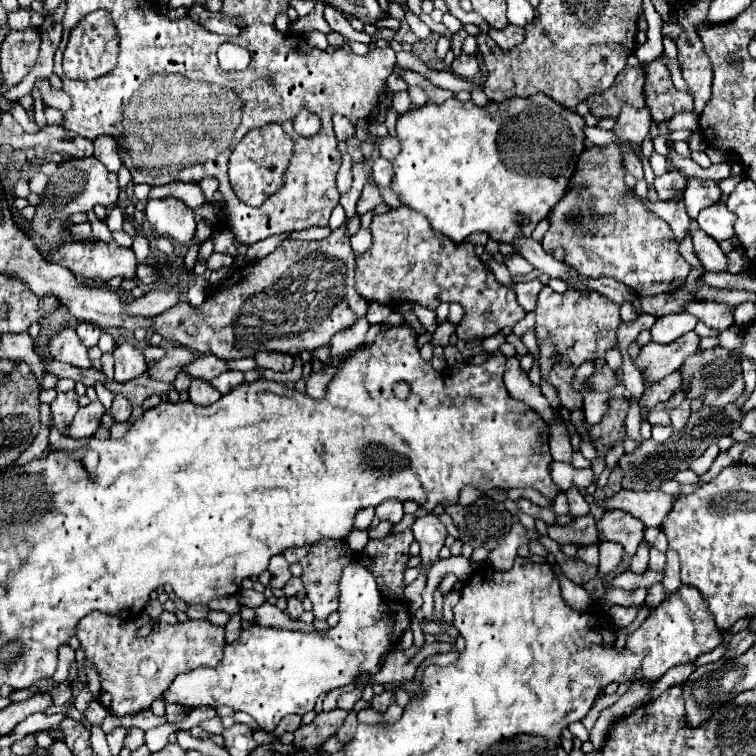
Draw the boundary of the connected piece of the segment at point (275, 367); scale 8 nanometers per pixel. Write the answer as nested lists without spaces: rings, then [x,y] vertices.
[[[260,351],[254,359],[260,369],[272,369],[272,371],[280,371],[280,373],[290,371],[294,365],[292,355],[284,355],[284,353],[276,353],[276,351]]]

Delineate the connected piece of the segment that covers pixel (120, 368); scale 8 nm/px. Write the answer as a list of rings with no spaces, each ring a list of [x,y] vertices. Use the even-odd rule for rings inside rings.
[[[122,343],[114,349],[114,369],[114,379],[118,383],[128,383],[140,377],[148,369],[148,365],[140,349],[136,349],[132,343]]]

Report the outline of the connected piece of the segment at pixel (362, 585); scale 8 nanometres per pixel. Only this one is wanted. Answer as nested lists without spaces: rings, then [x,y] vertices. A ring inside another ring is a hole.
[[[348,565],[340,577],[338,613],[340,613],[340,623],[326,633],[300,633],[300,631],[288,631],[278,627],[264,627],[258,623],[244,629],[238,643],[234,641],[232,645],[226,645],[224,657],[216,669],[200,667],[190,673],[178,675],[172,687],[164,693],[164,701],[180,703],[186,707],[228,705],[234,711],[244,711],[252,715],[264,731],[272,733],[284,715],[290,715],[290,713],[306,715],[308,711],[312,711],[322,693],[348,685],[360,673],[370,673],[370,675],[378,673],[380,655],[390,651],[398,643],[398,639],[402,637],[404,629],[410,623],[408,607],[402,601],[384,599],[378,593],[374,575],[360,565]]]

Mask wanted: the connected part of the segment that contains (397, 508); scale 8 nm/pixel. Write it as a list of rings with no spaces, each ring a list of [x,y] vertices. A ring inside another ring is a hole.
[[[388,499],[388,501],[384,501],[384,503],[380,503],[380,505],[376,507],[376,515],[378,515],[380,519],[390,521],[390,523],[398,523],[398,521],[402,519],[402,515],[404,515],[404,509],[402,509],[402,503],[400,503],[400,501]]]

